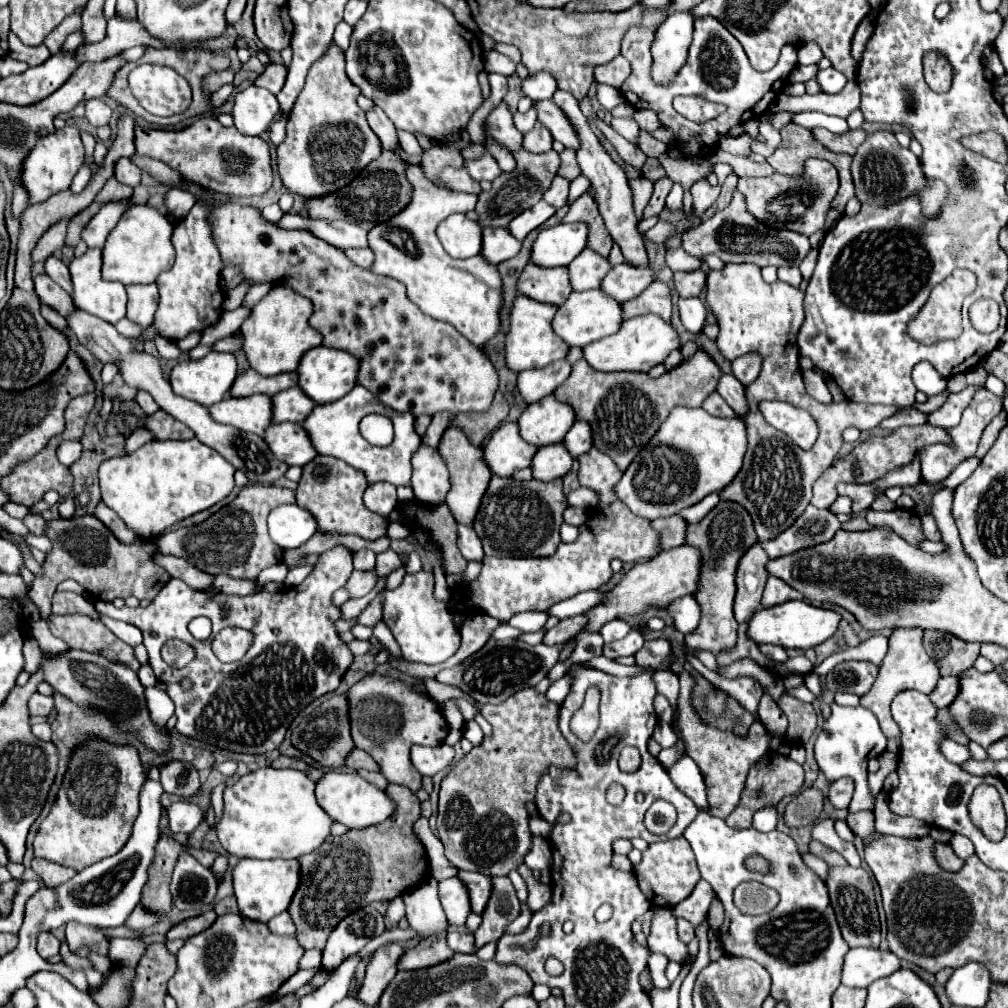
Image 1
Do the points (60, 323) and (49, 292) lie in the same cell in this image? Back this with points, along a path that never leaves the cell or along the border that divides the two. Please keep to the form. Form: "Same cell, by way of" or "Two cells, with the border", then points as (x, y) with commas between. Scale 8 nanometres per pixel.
Two cells, with the border (41, 303), (44, 303), (56, 309), (63, 317), (65, 317)

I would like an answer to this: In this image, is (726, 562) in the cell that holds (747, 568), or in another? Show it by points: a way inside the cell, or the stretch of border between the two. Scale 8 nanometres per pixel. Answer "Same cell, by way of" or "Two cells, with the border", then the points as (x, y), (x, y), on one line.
Two cells, with the border (739, 623), (736, 622), (733, 613), (736, 595), (736, 568), (742, 554), (758, 541)

